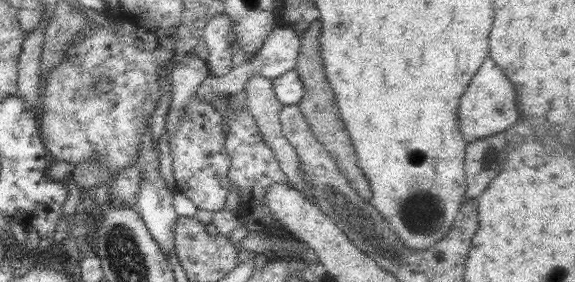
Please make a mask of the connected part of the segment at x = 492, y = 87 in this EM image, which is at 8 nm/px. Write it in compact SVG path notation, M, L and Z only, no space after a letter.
M489 55L462 94L458 110L458 129L467 143L507 130L518 119L516 86Z

